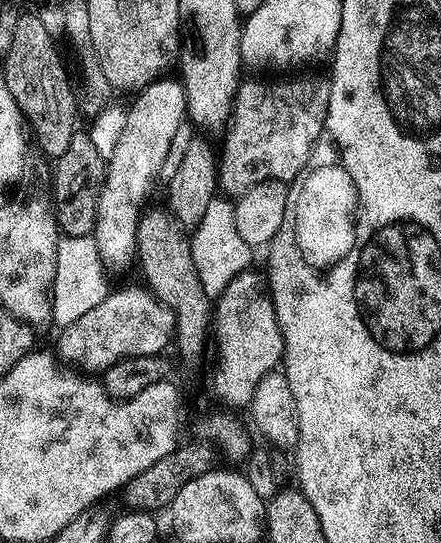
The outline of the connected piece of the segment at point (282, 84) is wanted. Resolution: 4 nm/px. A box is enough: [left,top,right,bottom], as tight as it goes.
[218,75,330,197]

